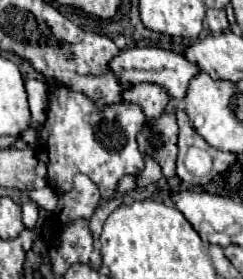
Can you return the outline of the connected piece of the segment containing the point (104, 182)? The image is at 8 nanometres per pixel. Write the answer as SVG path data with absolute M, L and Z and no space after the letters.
M55 87L49 97L47 121L39 129L37 145L35 145L37 157L49 169L49 177L47 177L49 187L55 193L67 193L73 189L73 177L77 173L85 173L99 187L99 193L103 199L113 197L117 191L117 181L123 175L137 175L145 167L143 153L139 151L139 145L137 145L137 133L143 129L143 123L145 123L145 115L143 115L141 107L137 107L137 105L119 103L119 105L105 107L103 111L99 111L89 99L85 99L85 95L81 95L69 87Z

